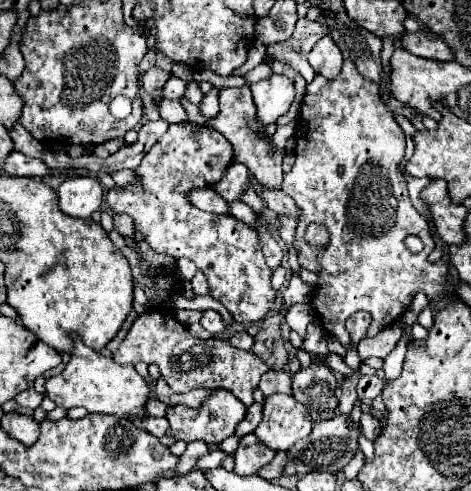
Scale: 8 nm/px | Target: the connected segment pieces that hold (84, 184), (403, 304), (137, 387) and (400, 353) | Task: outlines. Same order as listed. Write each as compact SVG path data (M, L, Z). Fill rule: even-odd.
M93 176L67 178L59 190L59 208L73 218L89 218L103 202L103 188Z
M351 60L343 62L343 68L335 80L327 80L325 76L315 74L313 82L307 84L307 94L303 98L301 114L297 118L295 132L295 154L297 160L293 168L283 176L281 190L299 204L303 216L297 222L295 232L295 248L299 256L299 266L319 274L317 286L311 296L311 306L315 310L315 318L323 326L323 330L335 336L345 348L351 346L351 336L345 330L345 320L357 310L365 310L371 314L373 322L367 330L367 338L377 336L383 328L391 326L397 318L405 314L409 304L413 302L417 292L427 294L431 304L437 304L445 298L445 284L449 274L449 264L439 260L431 264L427 256L435 248L429 222L411 206L405 178L399 170L399 164L405 154L405 134L385 108L379 96L379 86L373 80L365 80L359 76L355 64ZM311 222L325 224L331 240L327 248L311 248L305 244L305 228ZM407 236L419 236L425 244L421 254L413 254L405 246Z
M79 336L73 338L73 352L67 368L45 382L45 394L65 408L83 406L89 412L103 412L119 418L127 416L145 416L145 402L151 392L149 384L135 372L133 366L115 364L113 358L105 358L93 348L87 348Z
M403 334L397 348L383 360L383 370L385 370L387 380L393 380L393 378L397 378L401 374L401 364L405 360L405 352L407 352L407 344L405 344L405 334Z

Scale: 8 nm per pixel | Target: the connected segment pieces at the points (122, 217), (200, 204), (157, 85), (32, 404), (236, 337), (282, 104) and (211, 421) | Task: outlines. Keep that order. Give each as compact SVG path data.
M115 214L113 216L115 222L115 230L123 236L131 236L133 234L133 220L127 214Z
M193 188L187 196L187 200L191 200L191 204L195 204L201 210L213 212L213 214L229 214L227 208L227 200L223 200L215 190L211 188Z
M149 68L145 74L143 74L143 88L145 88L145 92L153 98L153 100L157 100L157 94L159 94L159 90L161 90L161 86L169 80L169 76L171 76L171 72L165 72L165 70L161 70L161 68Z
M31 388L31 390L23 390L19 396L15 396L15 402L17 402L19 406L33 408L33 410L35 410L35 408L41 404L41 400L43 400L43 394L35 392L33 388Z
M235 332L235 334L229 338L229 342L231 342L235 348L239 348L239 350L251 350L251 346L253 346L253 338L251 338L247 332Z
M271 74L269 78L251 84L251 92L257 104L257 118L267 126L277 122L277 118L289 110L295 98L295 84L283 74Z
M211 390L211 394L205 398L205 402L201 404L201 408L189 408L185 404L177 404L177 406L169 406L167 408L167 420L169 420L169 430L167 436L173 436L175 440L183 440L183 442L195 442L195 440L203 440L207 444L221 444L225 438L233 436L237 424L243 420L247 408L241 400L237 400L231 392L227 390Z

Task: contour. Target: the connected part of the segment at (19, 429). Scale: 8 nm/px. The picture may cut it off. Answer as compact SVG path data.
M9 412L1 418L1 428L15 440L31 446L39 438L39 424L21 412Z

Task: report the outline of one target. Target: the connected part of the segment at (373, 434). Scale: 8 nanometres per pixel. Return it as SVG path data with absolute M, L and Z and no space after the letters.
M363 414L363 416L361 416L361 426L363 426L365 436L367 436L369 440L375 440L375 438L379 436L381 424L379 424L379 420L373 420L371 414Z

